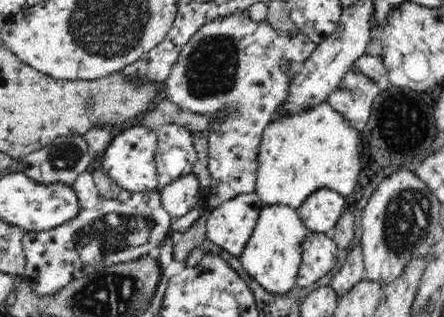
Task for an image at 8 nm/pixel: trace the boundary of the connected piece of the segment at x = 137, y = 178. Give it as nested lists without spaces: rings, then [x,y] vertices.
[[[143,125],[121,130],[115,134],[111,144],[103,154],[103,168],[111,179],[129,193],[146,193],[158,189],[158,172],[155,153],[158,146],[156,131]]]

